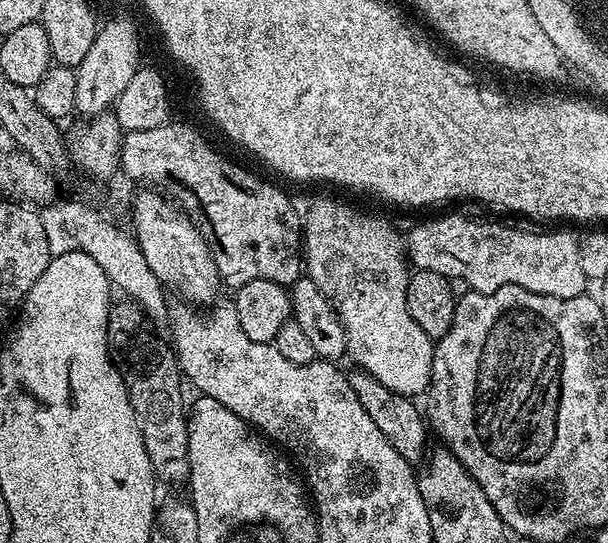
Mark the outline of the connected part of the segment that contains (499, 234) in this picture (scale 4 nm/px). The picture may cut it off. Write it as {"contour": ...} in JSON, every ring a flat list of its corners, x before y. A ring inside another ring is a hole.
{"contour":[[442,215,439,219,430,219,427,223,418,223,408,235,408,259,419,271,431,271,440,273,445,279,460,277,461,280,468,281,472,291,495,291,504,285,520,285,532,293,540,293,548,297,560,297,561,299,571,299,583,294,587,290,588,280,584,277,584,269,580,269,580,249,578,248,578,235,570,231,521,231,518,227,505,227,502,223,481,223,478,219,465,219,462,215]]}

